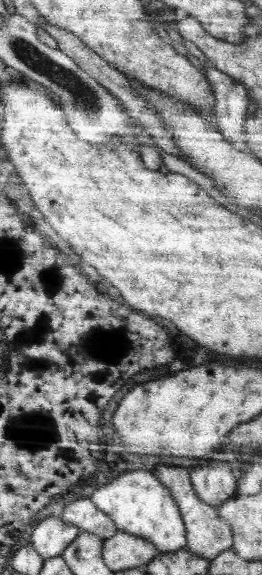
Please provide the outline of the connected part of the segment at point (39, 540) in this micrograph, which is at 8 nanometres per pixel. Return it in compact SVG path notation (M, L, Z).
M51 516L38 524L33 533L33 545L44 559L62 556L80 537L81 528L66 523L63 517Z

